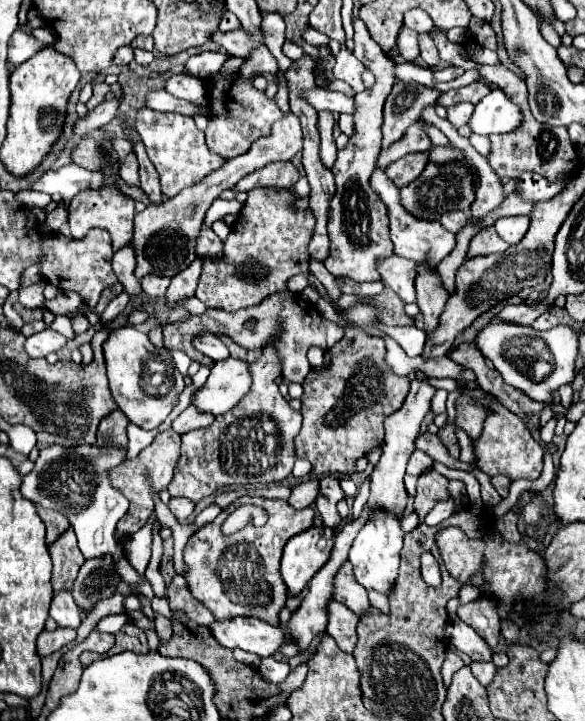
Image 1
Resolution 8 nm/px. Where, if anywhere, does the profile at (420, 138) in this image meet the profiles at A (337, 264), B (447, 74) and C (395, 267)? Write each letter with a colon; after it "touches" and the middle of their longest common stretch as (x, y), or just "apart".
A: touches (377, 159)
B: apart
C: apart

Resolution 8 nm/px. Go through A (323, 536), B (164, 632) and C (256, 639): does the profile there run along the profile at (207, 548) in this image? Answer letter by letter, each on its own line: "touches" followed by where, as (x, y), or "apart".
A: touches (282, 554)
B: apart
C: touches (250, 616)

